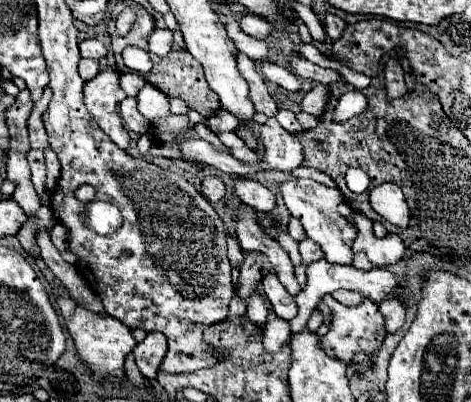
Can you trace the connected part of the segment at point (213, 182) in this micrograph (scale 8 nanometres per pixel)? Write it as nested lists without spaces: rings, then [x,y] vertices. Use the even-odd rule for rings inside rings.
[[[208,177],[202,181],[202,187],[200,187],[200,193],[210,201],[210,203],[216,203],[224,197],[226,193],[226,187],[224,183],[218,179],[218,177]]]

